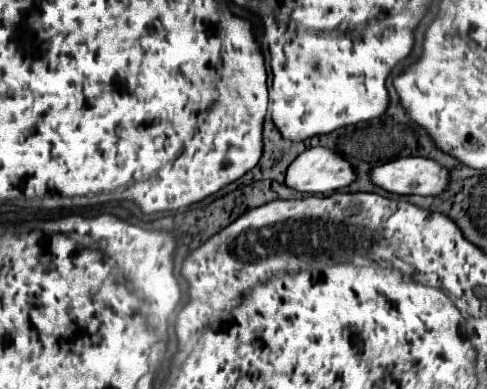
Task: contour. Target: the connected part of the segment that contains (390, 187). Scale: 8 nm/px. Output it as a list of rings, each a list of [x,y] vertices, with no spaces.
[[[409,156],[371,170],[371,178],[377,186],[393,194],[439,196],[449,188],[451,172],[435,160]]]

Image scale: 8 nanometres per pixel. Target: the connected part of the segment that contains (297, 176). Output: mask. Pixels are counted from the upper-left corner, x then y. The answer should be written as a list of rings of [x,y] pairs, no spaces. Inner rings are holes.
[[[315,146],[295,158],[287,170],[285,184],[303,194],[329,194],[357,180],[353,166],[335,150]]]

